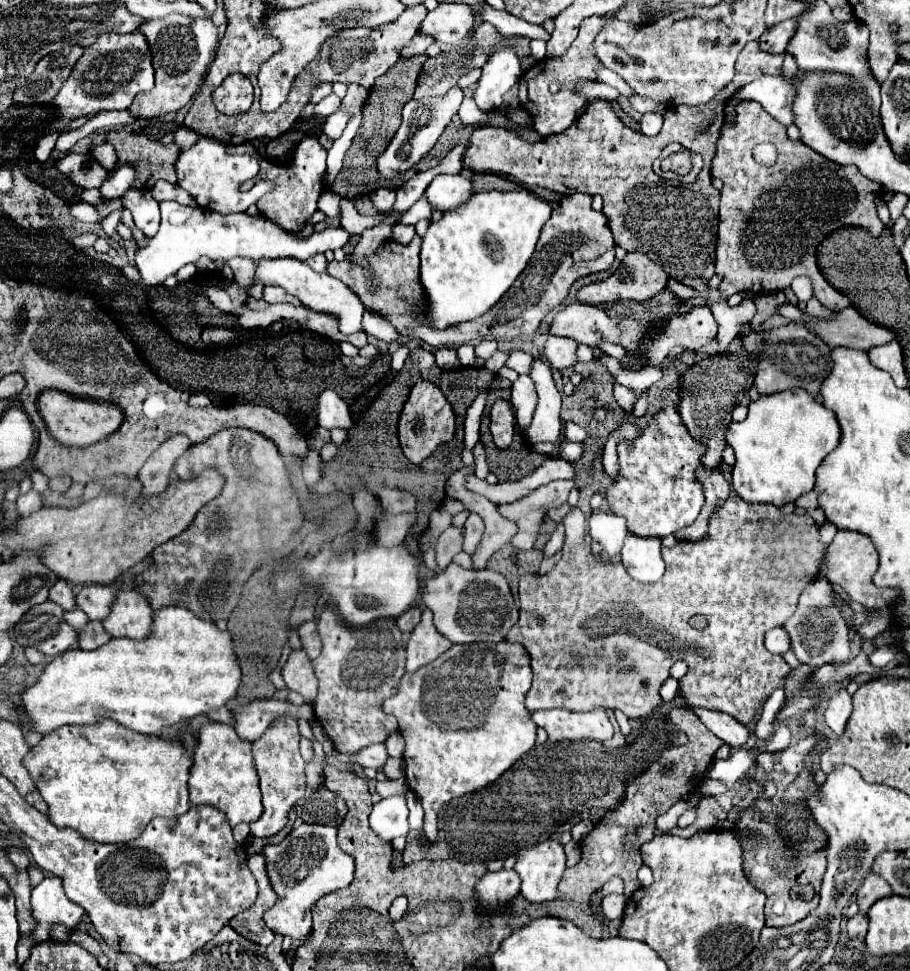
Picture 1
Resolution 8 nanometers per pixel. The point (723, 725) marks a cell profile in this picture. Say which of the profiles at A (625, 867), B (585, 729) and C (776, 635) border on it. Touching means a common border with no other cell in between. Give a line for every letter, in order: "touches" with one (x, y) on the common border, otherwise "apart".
A: touches (708, 727)
B: apart
C: apart

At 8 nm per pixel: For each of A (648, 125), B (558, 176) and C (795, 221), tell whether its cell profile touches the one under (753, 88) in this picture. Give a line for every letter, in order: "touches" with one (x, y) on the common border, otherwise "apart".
A: apart
B: touches (738, 89)
C: touches (766, 111)

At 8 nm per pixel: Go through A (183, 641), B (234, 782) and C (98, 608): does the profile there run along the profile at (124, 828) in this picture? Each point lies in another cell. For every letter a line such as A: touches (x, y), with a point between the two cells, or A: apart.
A: touches (105, 717)
B: touches (188, 778)
C: apart

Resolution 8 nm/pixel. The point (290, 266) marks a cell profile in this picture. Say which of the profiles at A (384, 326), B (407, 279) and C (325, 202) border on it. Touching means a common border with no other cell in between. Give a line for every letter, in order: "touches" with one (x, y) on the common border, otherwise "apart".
A: touches (361, 320)
B: touches (348, 287)
C: apart

